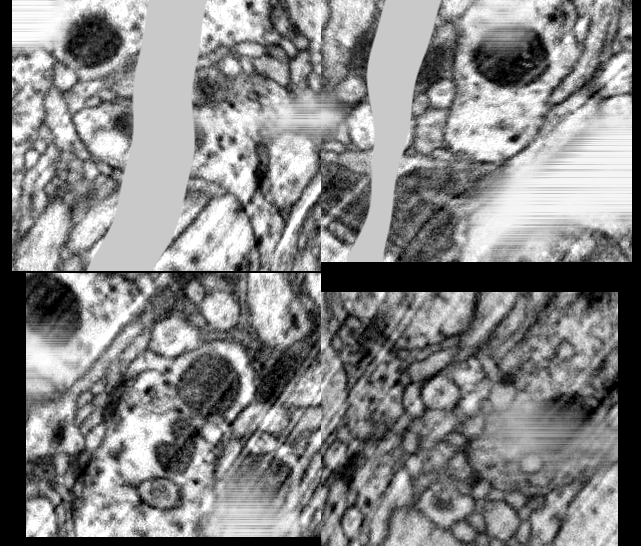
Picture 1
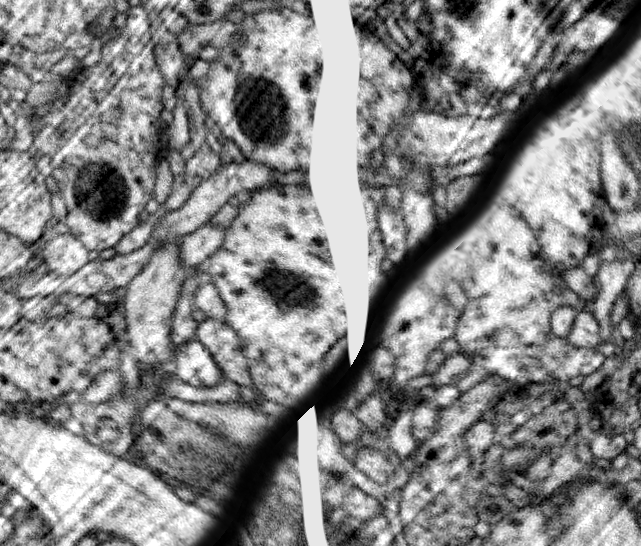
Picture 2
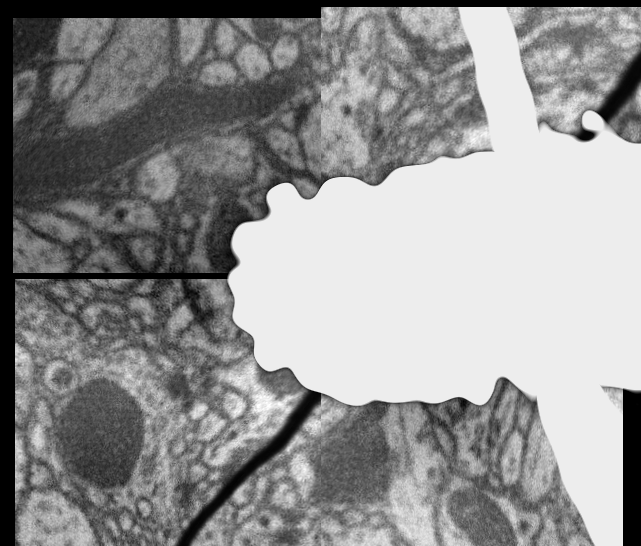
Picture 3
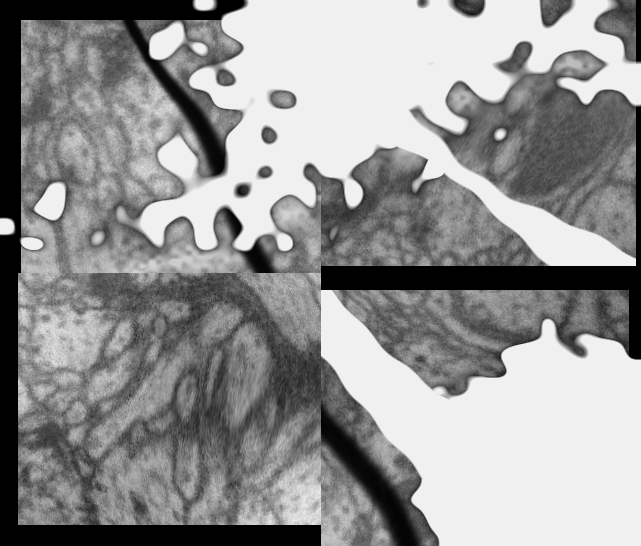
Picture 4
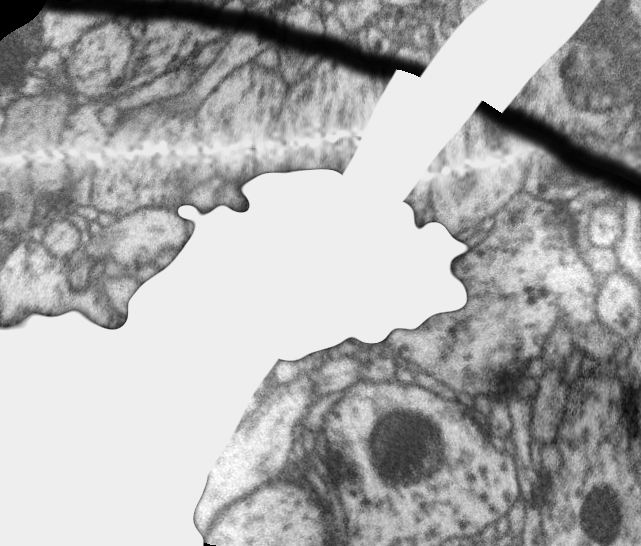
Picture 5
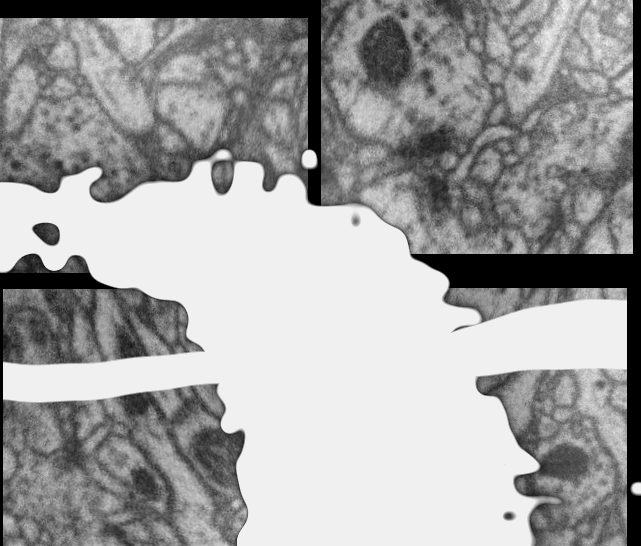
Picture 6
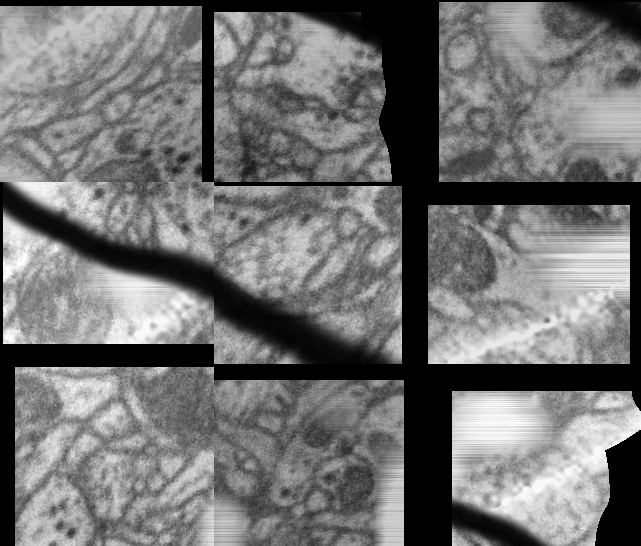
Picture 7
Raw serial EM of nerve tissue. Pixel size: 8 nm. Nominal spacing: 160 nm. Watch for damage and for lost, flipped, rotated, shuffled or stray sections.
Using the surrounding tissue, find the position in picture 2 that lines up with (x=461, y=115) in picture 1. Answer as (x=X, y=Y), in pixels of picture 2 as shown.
(x=250, y=348)

